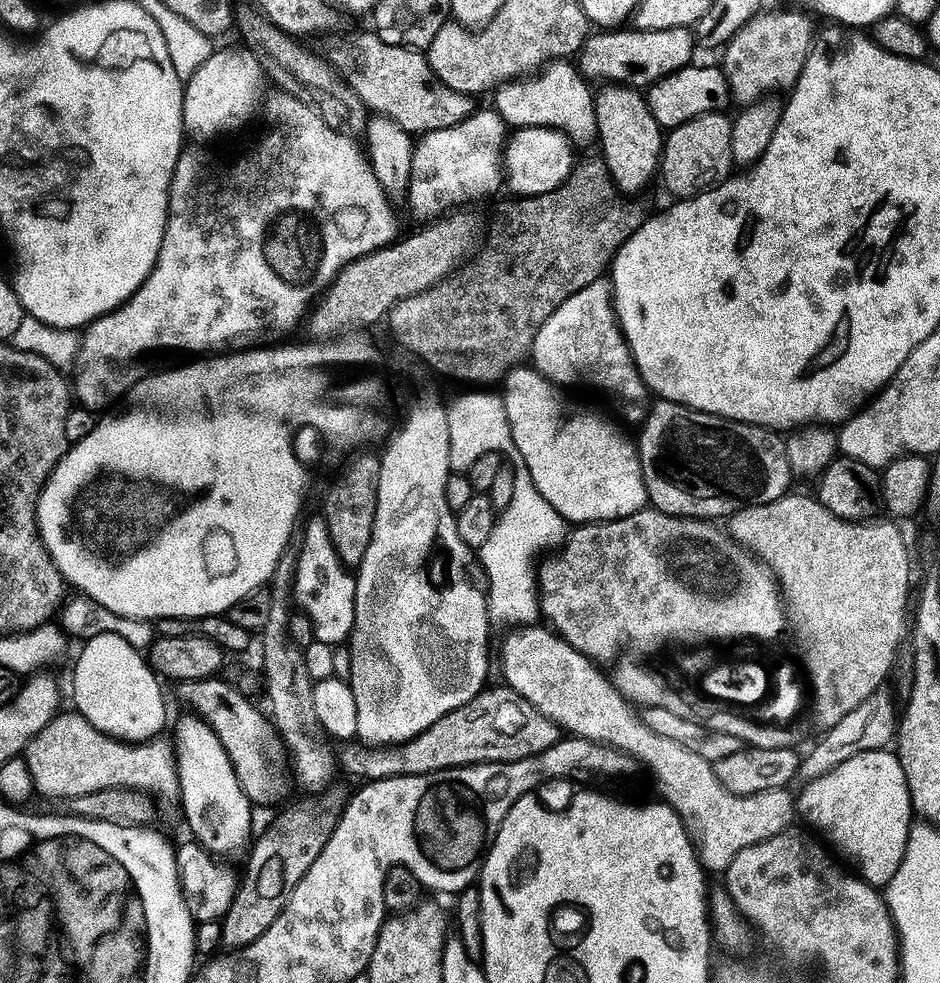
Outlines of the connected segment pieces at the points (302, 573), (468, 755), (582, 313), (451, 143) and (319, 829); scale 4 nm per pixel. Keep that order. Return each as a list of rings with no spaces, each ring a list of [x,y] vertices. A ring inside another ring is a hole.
[[[323,518],[310,521],[300,543],[296,581],[292,583],[292,599],[295,607],[307,615],[313,624],[316,642],[339,646],[347,641],[354,626],[355,598],[355,575],[340,563],[334,542],[330,542],[330,530],[326,522]]]
[[[498,684],[492,690],[483,689],[470,702],[443,715],[433,726],[428,726],[422,734],[406,743],[380,747],[350,744],[342,754],[339,753],[338,762],[343,771],[345,769],[354,776],[362,776],[360,778],[365,781],[394,776],[421,776],[424,773],[440,772],[442,769],[458,768],[462,765],[520,761],[524,757],[537,756],[546,751],[561,738],[562,730],[554,721],[546,718],[512,688]]]
[[[607,279],[596,280],[578,294],[566,298],[566,302],[542,322],[542,330],[538,330],[534,338],[530,364],[557,386],[589,384],[600,388],[601,394],[609,396],[617,410],[635,426],[649,412],[650,393],[636,369],[624,332],[616,323],[612,285]]]
[[[491,107],[473,111],[461,124],[442,130],[425,132],[415,141],[412,149],[412,178],[406,193],[412,199],[412,212],[420,220],[432,220],[435,216],[451,213],[467,200],[480,200],[502,184],[502,153],[506,143],[506,125],[499,113]]]
[[[332,791],[317,795],[314,804],[304,802],[297,808],[290,809],[282,824],[276,820],[261,836],[259,833],[255,837],[248,850],[250,858],[244,876],[242,872],[237,892],[221,921],[221,945],[225,949],[244,948],[250,942],[256,941],[259,936],[266,934],[266,930],[270,930],[274,918],[282,914],[292,887],[304,877],[310,866],[314,866],[314,858],[322,854],[330,834],[340,820],[346,800],[343,795],[340,797]]]

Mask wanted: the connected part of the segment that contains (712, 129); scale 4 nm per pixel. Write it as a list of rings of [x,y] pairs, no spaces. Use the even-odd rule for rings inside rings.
[[[723,111],[702,113],[701,116],[682,122],[664,136],[664,147],[660,154],[659,179],[664,179],[664,188],[672,198],[691,200],[707,188],[727,180],[733,175],[730,130],[732,120]]]

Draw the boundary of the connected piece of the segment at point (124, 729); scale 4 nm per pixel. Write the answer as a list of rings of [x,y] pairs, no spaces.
[[[112,633],[85,639],[82,646],[84,649],[72,672],[75,711],[81,712],[97,730],[116,740],[143,742],[161,735],[165,731],[164,692],[141,649]]]

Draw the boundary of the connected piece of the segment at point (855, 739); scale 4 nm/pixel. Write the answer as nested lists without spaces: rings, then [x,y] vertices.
[[[881,686],[877,692],[870,694],[870,698],[866,698],[866,702],[858,702],[858,706],[854,706],[854,710],[850,710],[850,714],[846,714],[846,718],[842,718],[842,722],[827,729],[826,734],[821,735],[824,737],[816,745],[811,745],[807,749],[812,760],[804,756],[803,758],[808,761],[808,764],[801,760],[800,765],[803,766],[804,772],[797,770],[796,773],[804,776],[804,785],[806,785],[810,782],[808,776],[818,778],[816,772],[826,774],[830,770],[834,770],[834,766],[846,762],[846,758],[850,758],[854,754],[879,748],[887,749],[893,743],[897,731],[898,708],[892,705],[887,687]]]

